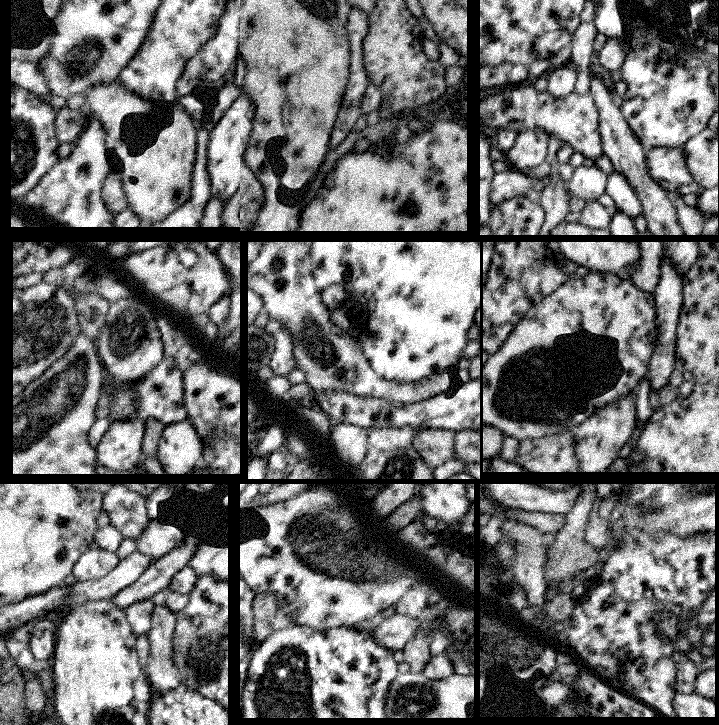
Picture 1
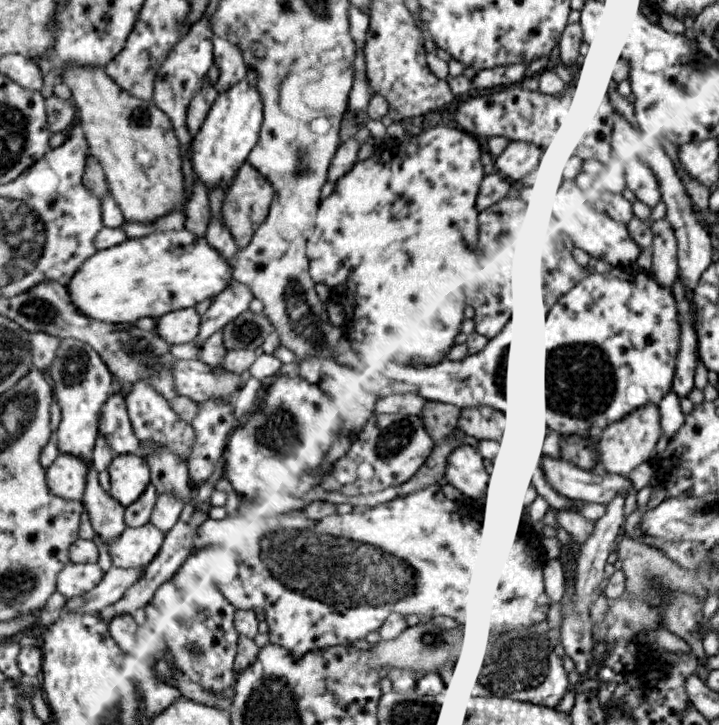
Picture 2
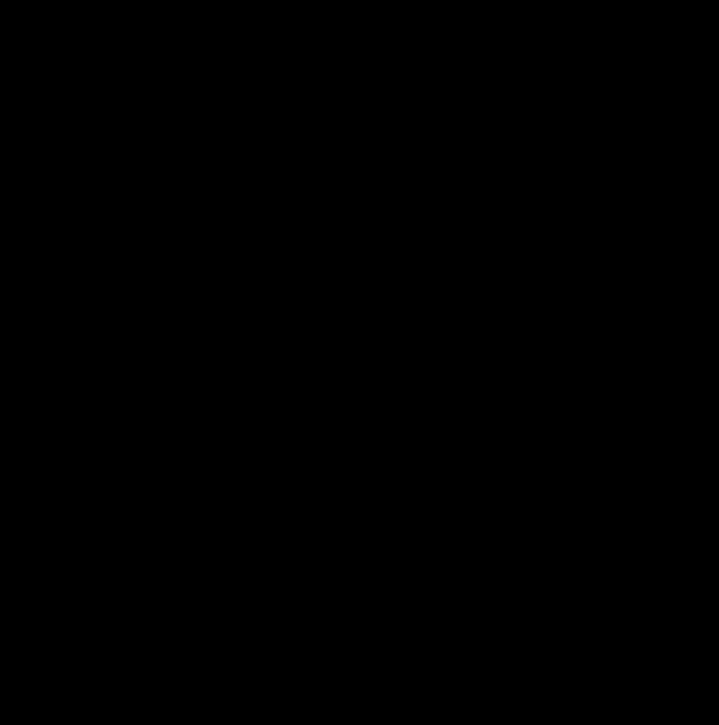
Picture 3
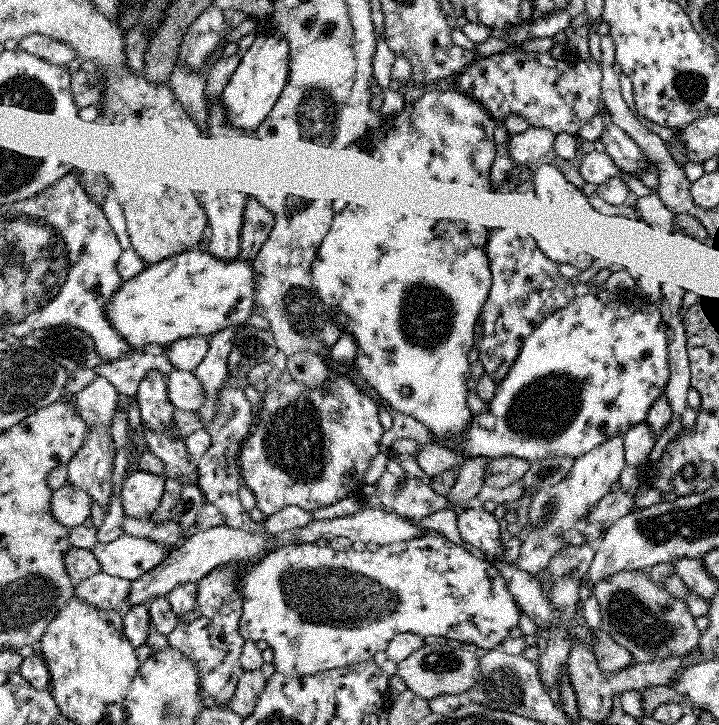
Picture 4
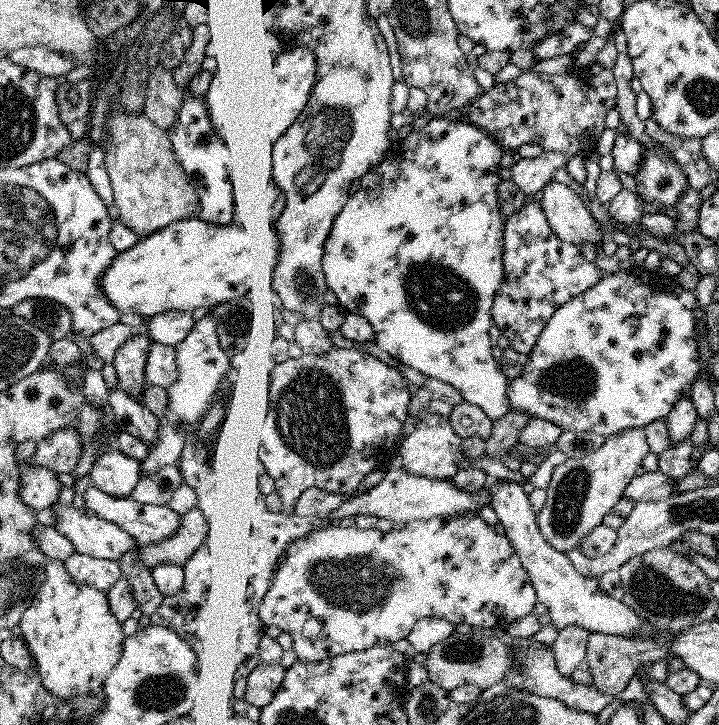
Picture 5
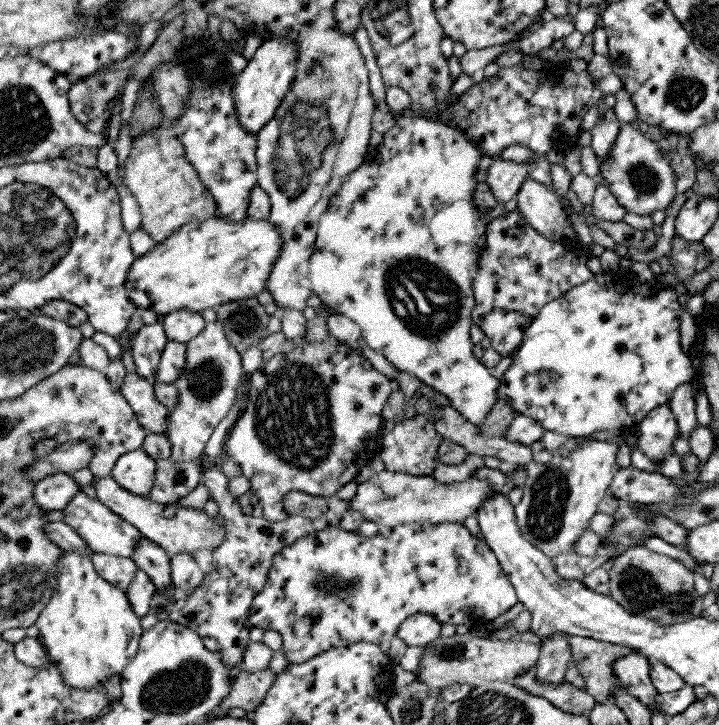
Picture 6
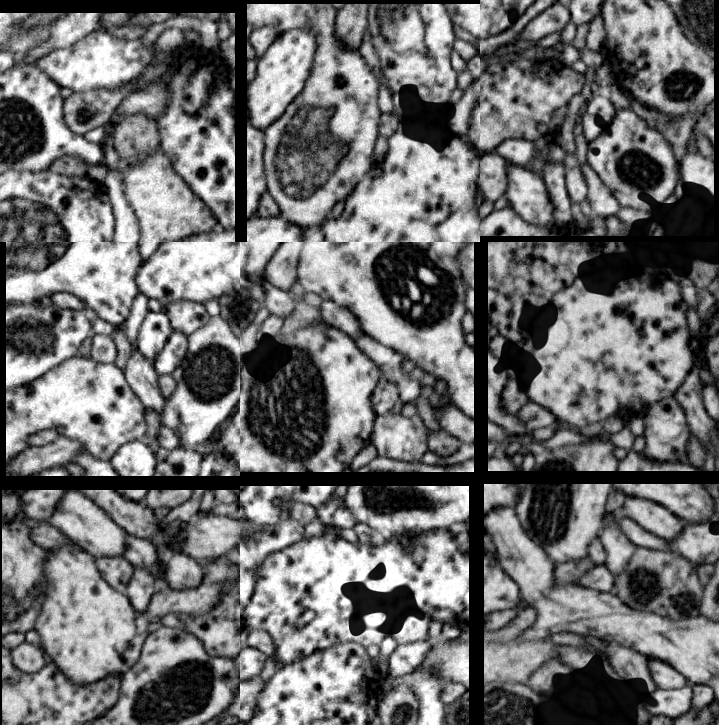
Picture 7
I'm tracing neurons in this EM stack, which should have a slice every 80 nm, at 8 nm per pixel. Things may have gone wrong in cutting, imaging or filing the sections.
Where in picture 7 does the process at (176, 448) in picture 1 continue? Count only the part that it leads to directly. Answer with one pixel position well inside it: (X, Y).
(136, 463)

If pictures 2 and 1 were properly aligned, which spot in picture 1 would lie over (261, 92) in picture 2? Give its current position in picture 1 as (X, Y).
(259, 88)

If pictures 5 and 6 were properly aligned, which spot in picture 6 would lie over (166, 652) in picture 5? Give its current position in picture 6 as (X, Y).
(182, 652)

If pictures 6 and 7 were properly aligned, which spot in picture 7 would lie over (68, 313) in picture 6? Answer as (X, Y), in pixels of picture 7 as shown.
(73, 305)

